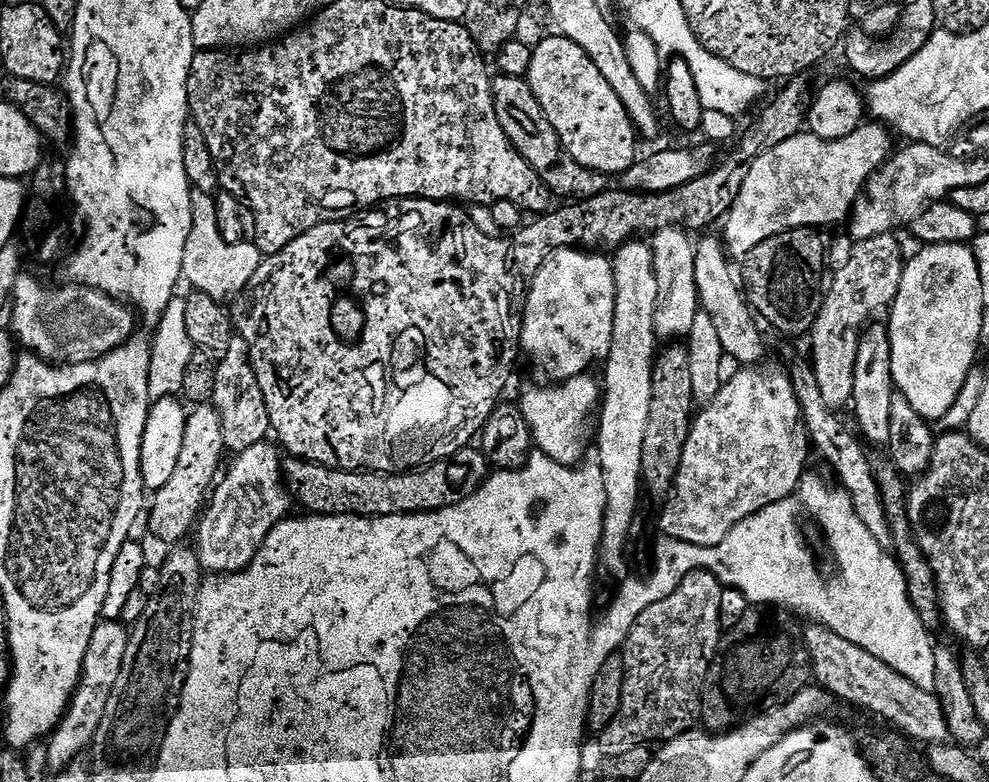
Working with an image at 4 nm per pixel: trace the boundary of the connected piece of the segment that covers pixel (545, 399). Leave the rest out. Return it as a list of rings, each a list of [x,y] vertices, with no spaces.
[[[585,374],[573,382],[564,382],[559,386],[550,386],[554,388],[532,388],[525,394],[521,400],[518,400],[518,407],[524,413],[526,422],[532,431],[532,438],[535,447],[543,455],[549,456],[554,462],[576,466],[581,463],[580,460],[588,452],[588,447],[592,444],[592,439],[597,439],[598,428],[596,432],[596,407],[602,400],[602,388],[596,385],[596,380],[592,374]]]

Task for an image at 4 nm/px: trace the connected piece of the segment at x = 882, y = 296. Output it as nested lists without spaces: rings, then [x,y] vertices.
[[[894,234],[857,241],[846,266],[837,272],[830,284],[824,309],[810,333],[814,359],[812,365],[826,406],[841,413],[853,403],[858,379],[858,359],[862,355],[864,326],[878,314],[889,312],[899,299],[906,255]]]

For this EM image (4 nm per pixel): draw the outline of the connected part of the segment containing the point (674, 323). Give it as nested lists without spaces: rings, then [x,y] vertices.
[[[664,227],[653,235],[651,245],[655,254],[655,270],[663,278],[665,290],[655,322],[657,337],[678,340],[687,337],[696,314],[701,310],[696,282],[696,244],[683,227]]]

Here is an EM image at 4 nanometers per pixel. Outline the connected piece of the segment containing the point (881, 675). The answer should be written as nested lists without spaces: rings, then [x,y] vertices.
[[[813,623],[805,631],[803,642],[808,648],[814,676],[821,680],[834,695],[848,704],[857,704],[893,724],[893,729],[901,730],[906,736],[921,740],[927,746],[947,744],[953,739],[945,701],[936,692],[927,692],[890,666],[882,658],[874,658],[870,650],[846,642],[842,634],[831,632],[821,623]]]

